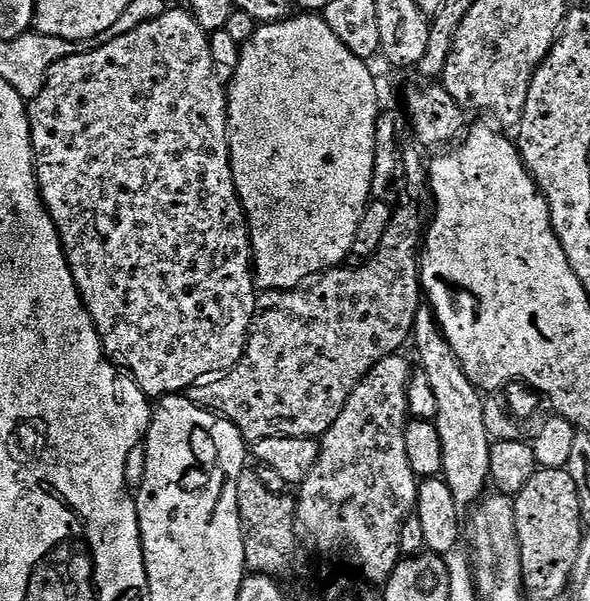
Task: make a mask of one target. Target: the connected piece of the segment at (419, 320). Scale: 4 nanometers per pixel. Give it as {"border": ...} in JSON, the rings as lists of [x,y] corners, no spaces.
{"border":[[[419,307],[412,333],[412,348],[418,351],[420,371],[428,374],[428,383],[436,394],[436,421],[440,430],[440,442],[444,446],[444,466],[442,476],[448,482],[448,490],[452,490],[452,498],[456,498],[456,506],[461,510],[470,510],[481,501],[490,484],[490,445],[492,443],[488,430],[484,426],[484,396],[475,386],[468,374],[464,374],[464,366],[460,366],[460,358],[452,350],[438,325],[433,308]]]}

